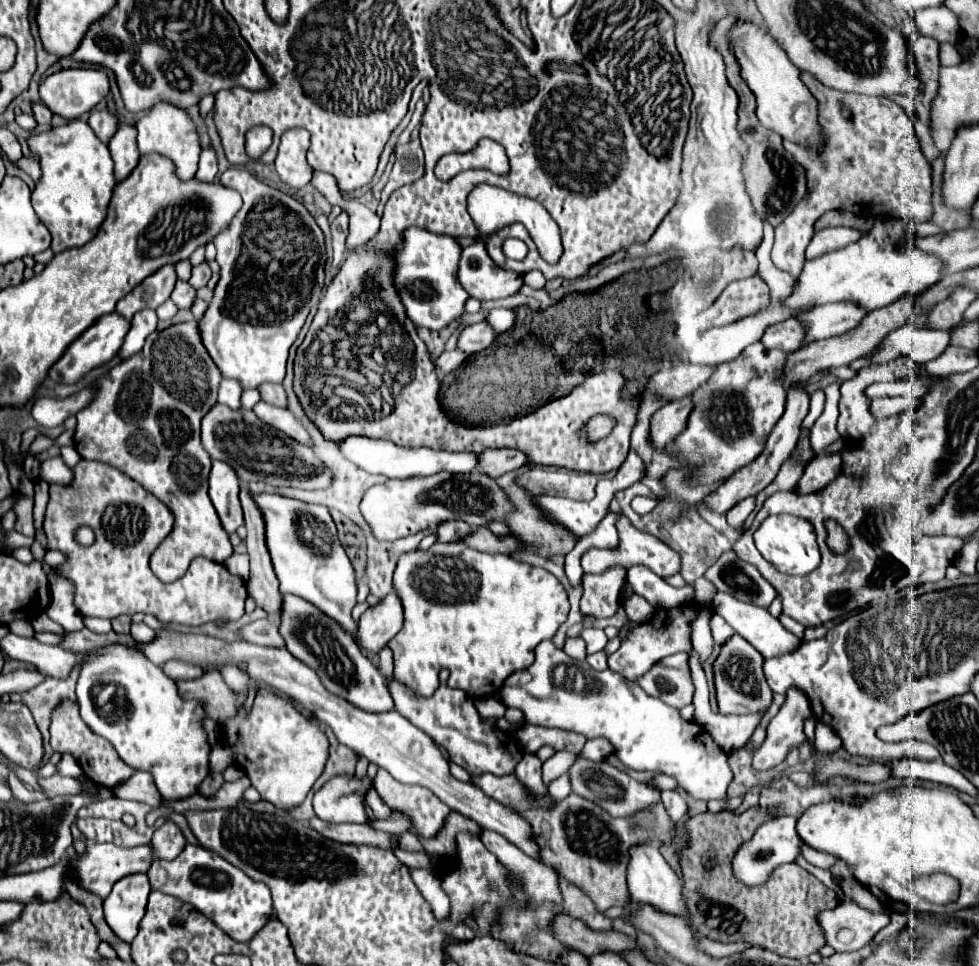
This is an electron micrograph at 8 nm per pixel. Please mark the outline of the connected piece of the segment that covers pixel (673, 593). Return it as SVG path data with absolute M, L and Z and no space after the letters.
M634 565L628 569L628 583L634 593L642 595L656 609L674 607L674 605L692 601L692 597L694 597L692 585L674 589L672 585L668 585L662 577L658 577L644 565Z

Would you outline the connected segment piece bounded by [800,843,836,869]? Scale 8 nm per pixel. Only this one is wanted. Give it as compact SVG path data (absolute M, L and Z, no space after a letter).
M804 843L800 845L800 855L802 855L808 863L812 863L814 867L820 867L820 869L828 869L828 867L832 867L832 865L836 863L836 859L830 857L828 853L816 851L816 849L812 849L812 847L804 845Z

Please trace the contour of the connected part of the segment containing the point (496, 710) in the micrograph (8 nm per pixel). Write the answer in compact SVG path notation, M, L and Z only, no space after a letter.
M484 697L484 699L474 699L480 715L484 719L500 719L504 717L504 711L506 707L496 699L496 697Z

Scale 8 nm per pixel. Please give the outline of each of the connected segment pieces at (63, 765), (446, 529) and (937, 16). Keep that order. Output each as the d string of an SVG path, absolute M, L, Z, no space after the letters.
M62 755L60 763L56 765L56 771L58 771L60 775L82 777L82 769L78 769L78 761L74 761L74 757L70 757L70 755Z
M444 521L438 527L438 541L460 541L462 537L466 537L466 533L470 533L472 527L466 525L464 521Z
M944 5L916 13L916 23L918 23L918 29L922 35L934 37L940 43L952 43L954 45L962 37L956 15Z

